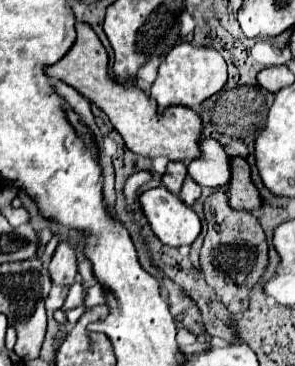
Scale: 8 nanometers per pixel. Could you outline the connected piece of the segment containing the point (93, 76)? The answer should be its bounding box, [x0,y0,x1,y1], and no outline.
[46,23,202,163]

